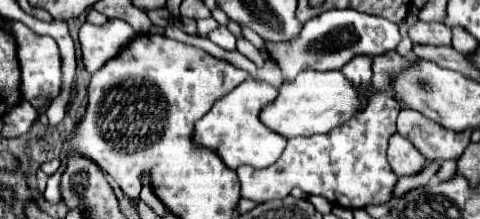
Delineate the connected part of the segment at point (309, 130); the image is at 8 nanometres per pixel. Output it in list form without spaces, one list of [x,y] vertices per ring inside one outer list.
[[[304,70],[296,80],[284,80],[278,88],[278,96],[260,112],[260,122],[272,132],[294,138],[326,134],[330,128],[348,120],[362,106],[362,96],[350,86],[342,72],[316,72]]]

